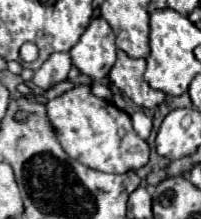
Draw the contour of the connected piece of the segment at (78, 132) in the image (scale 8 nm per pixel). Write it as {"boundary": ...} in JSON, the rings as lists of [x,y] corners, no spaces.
{"boundary":[[[75,85],[63,95],[47,101],[47,119],[65,153],[91,169],[127,173],[141,169],[149,161],[149,145],[133,131],[129,113],[111,101],[95,97],[89,85]]]}

